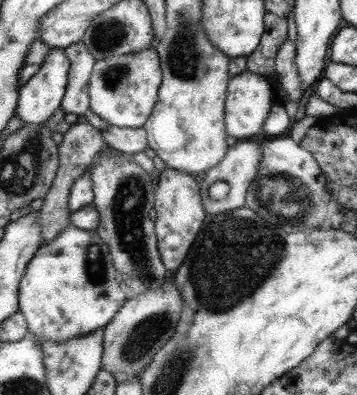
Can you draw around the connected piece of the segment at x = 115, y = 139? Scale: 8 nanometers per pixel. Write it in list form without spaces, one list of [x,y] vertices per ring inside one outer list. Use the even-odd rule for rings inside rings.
[[[109,125],[103,131],[103,139],[108,147],[128,157],[144,152],[148,147],[147,134],[143,128],[129,129]]]

